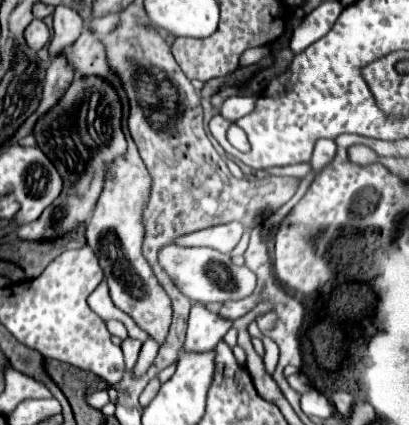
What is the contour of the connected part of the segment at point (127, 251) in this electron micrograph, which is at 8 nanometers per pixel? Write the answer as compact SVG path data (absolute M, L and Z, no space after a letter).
M129 136L127 152L115 158L107 168L107 180L103 182L101 196L87 224L87 244L99 258L115 306L129 314L135 320L135 324L149 334L151 340L163 344L171 324L171 300L155 280L145 258L141 256L141 208L145 208L149 192L149 174L145 172L141 156Z

